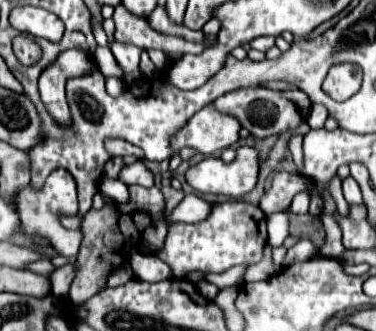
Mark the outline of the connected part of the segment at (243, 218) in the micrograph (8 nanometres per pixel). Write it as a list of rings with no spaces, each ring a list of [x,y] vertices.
[[[226,200],[216,204],[210,218],[204,222],[170,224],[166,246],[162,252],[158,252],[158,258],[164,260],[178,278],[186,278],[186,274],[192,270],[220,274],[236,264],[256,264],[262,260],[262,250],[266,244],[264,226],[266,216],[258,206],[252,206],[246,200]]]

